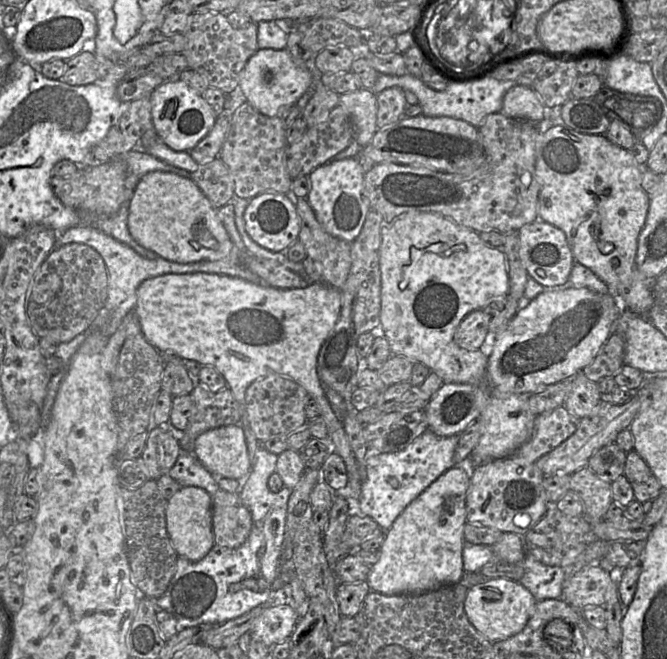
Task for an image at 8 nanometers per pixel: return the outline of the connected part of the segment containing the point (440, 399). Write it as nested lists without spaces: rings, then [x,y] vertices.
[[[443,383],[427,403],[425,413],[430,431],[439,436],[459,435],[477,421],[486,404],[486,392],[478,385]]]

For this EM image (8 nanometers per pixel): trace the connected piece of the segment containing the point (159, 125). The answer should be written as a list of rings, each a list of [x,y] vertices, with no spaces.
[[[180,79],[159,85],[150,94],[150,100],[155,131],[175,151],[190,152],[210,132],[217,118],[203,96]]]

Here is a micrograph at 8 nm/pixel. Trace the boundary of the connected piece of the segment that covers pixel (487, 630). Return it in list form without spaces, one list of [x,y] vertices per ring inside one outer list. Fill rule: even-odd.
[[[489,578],[468,590],[465,612],[469,621],[492,643],[514,636],[527,624],[537,600],[519,581]]]

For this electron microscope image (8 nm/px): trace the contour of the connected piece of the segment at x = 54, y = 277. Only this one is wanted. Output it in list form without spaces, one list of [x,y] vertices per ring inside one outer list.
[[[82,243],[54,248],[35,273],[26,302],[32,330],[39,338],[52,338],[57,344],[87,332],[104,306],[108,292],[108,272],[101,255]]]

